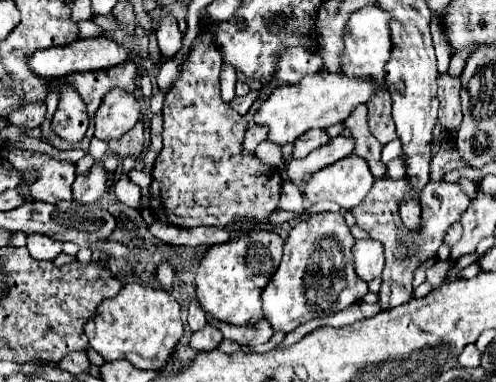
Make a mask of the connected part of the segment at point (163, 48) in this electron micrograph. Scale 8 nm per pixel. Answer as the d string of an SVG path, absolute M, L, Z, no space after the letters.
M164 17L156 29L156 39L158 39L158 47L160 53L166 61L174 59L182 47L182 33L178 29L178 23L174 17Z

